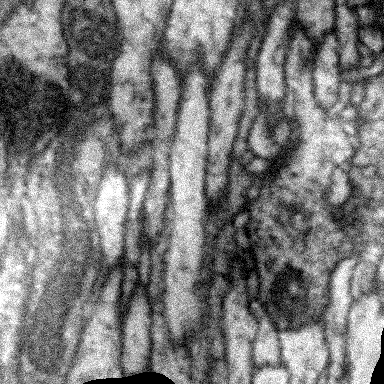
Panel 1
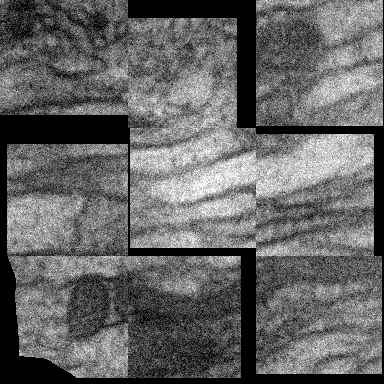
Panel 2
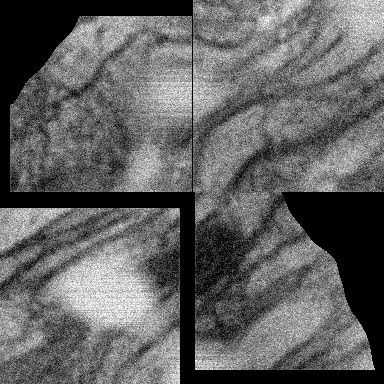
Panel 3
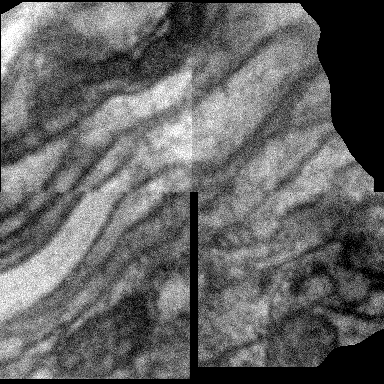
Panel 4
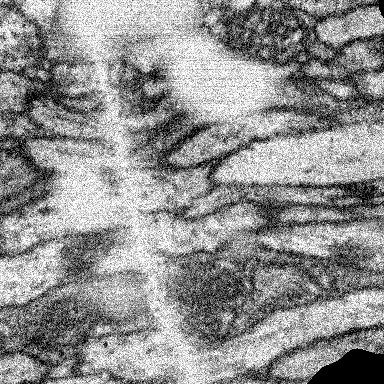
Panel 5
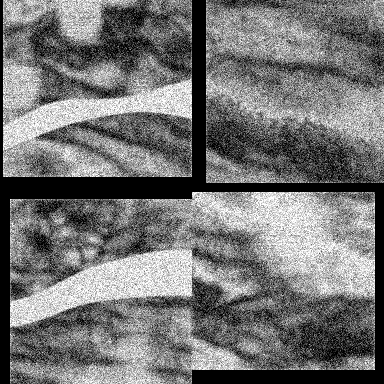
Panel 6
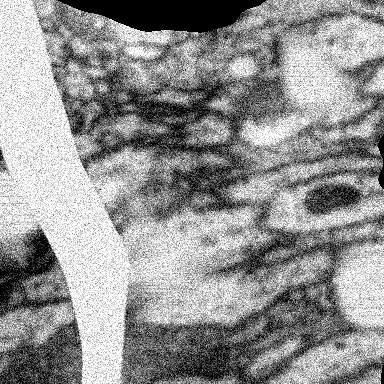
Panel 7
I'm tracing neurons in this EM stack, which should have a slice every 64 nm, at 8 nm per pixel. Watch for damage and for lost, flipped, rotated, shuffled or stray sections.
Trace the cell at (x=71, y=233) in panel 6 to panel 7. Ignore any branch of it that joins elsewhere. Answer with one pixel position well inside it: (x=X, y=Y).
(x=96, y=73)

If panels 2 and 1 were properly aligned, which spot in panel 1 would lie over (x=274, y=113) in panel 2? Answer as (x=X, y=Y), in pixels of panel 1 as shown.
(x=234, y=265)

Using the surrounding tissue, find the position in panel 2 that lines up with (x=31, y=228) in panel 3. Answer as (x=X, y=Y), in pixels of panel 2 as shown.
(x=280, y=189)

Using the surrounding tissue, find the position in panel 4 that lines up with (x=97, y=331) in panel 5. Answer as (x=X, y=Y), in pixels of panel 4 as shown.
(x=165, y=26)

